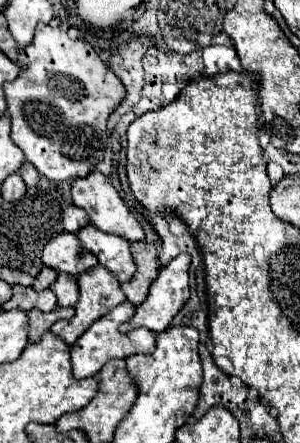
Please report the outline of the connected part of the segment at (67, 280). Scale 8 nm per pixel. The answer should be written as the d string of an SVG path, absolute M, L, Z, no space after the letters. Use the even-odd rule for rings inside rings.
M59 275L57 281L51 285L51 291L57 295L57 305L59 307L73 307L79 297L79 285L77 277L73 275Z

